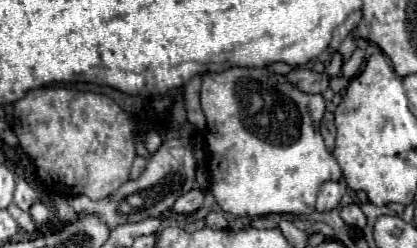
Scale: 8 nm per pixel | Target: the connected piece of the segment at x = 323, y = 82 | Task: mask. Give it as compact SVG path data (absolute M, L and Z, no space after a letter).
M298 68L298 70L290 72L288 78L290 78L290 82L294 82L300 90L306 90L308 94L324 92L330 86L330 76L328 74L320 74L320 72L306 70L306 68Z

